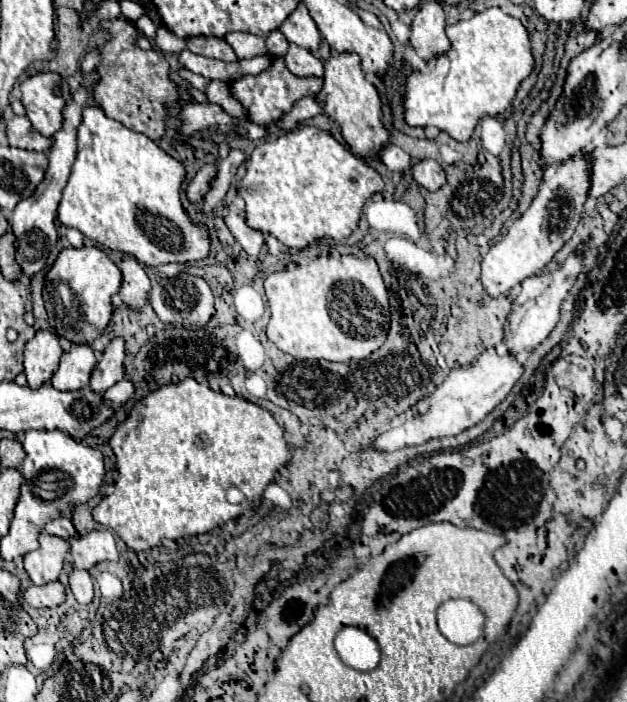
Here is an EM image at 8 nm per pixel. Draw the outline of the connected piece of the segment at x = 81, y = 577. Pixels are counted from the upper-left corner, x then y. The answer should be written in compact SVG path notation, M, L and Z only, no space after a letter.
M74 568L70 574L70 588L72 588L72 594L76 596L76 600L80 604L90 604L92 598L94 598L94 588L92 588L92 578L86 570L78 570Z

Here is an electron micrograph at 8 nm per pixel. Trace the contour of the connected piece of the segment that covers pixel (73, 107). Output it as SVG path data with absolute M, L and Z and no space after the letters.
M80 84L72 92L72 98L66 102L66 106L62 110L64 124L54 134L54 142L50 148L50 166L46 170L46 176L40 182L40 186L36 188L36 192L30 198L20 200L12 212L12 232L16 236L16 262L22 266L22 272L28 276L34 276L38 270L44 268L48 252L56 244L56 222L54 222L56 208L60 202L60 194L68 182L72 164L76 160L76 134L78 134L78 126L82 122L82 110L84 110L88 98L90 98L90 90L86 88L86 84Z

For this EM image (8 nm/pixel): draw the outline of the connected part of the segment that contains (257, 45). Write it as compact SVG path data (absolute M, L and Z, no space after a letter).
M230 32L224 40L232 46L232 50L236 52L238 58L256 58L256 56L268 54L268 50L264 46L264 40L260 36L254 36L254 34Z

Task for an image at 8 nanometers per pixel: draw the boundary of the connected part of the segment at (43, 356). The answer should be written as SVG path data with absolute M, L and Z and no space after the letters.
M36 330L36 334L24 346L24 372L28 386L42 386L48 382L58 366L62 346L58 336L50 330Z

